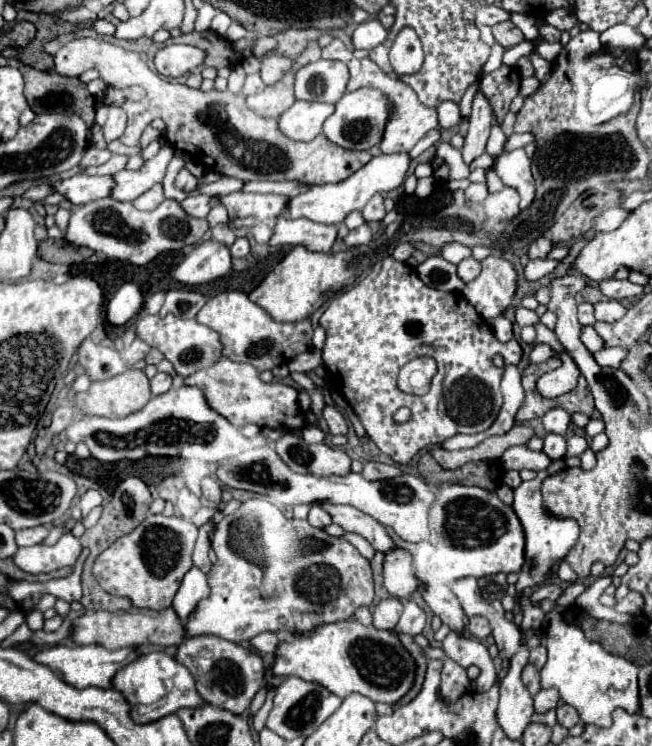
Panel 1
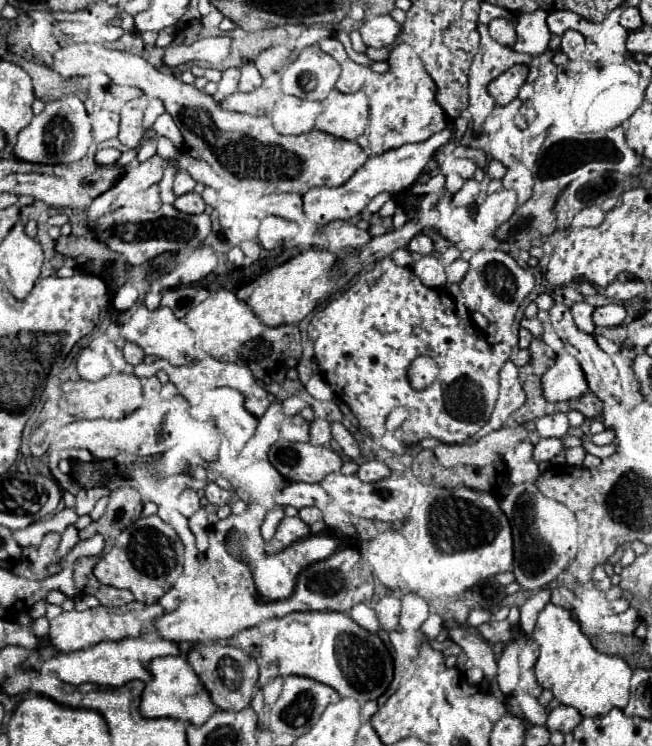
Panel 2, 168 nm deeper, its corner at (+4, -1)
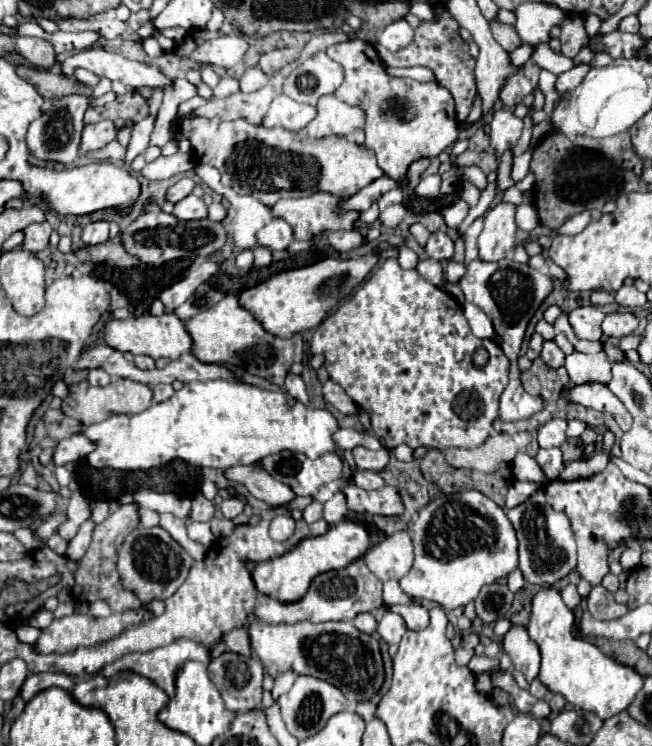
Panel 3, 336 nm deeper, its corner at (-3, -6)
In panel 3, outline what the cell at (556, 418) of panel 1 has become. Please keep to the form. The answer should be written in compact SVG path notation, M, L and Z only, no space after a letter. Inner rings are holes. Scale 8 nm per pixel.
M552 419L538 429L538 443L542 449L546 447L560 447L566 441L566 421Z

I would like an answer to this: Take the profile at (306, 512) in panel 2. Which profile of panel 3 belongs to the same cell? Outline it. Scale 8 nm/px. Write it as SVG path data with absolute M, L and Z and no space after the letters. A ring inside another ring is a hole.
M312 501L306 509L304 509L304 521L308 523L308 525L312 525L312 523L316 523L316 521L320 521L322 519L322 505L318 503L318 501Z

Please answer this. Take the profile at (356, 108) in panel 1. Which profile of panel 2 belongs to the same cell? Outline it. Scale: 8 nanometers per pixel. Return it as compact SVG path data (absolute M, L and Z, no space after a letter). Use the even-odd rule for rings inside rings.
M331 90L321 102L323 112L315 122L315 128L335 138L357 140L369 124L369 98L365 92L343 94Z

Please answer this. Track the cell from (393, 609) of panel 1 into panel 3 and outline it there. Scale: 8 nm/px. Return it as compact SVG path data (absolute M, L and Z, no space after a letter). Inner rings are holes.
M390 609L384 611L382 619L378 621L378 629L380 637L386 641L386 643L398 643L402 639L402 635L406 633L406 625L404 625L404 619L398 615L398 613L392 613Z

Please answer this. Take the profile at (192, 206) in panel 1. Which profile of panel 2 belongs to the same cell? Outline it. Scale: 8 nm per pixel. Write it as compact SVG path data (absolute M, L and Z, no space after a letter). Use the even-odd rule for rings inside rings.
M187 192L187 194L179 196L173 206L177 210L181 210L181 212L187 212L187 214L201 214L201 212L205 212L205 202L203 202L199 192Z

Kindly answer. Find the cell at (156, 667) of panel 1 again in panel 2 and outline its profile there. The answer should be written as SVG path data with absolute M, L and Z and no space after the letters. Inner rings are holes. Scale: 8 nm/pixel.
M163 656L155 658L147 664L151 672L151 682L145 684L141 692L141 704L139 712L145 718L159 718L159 716L171 716L183 722L193 722L193 724L203 724L213 712L215 704L209 698L209 692L203 688L201 680L189 666L189 662L183 656Z

